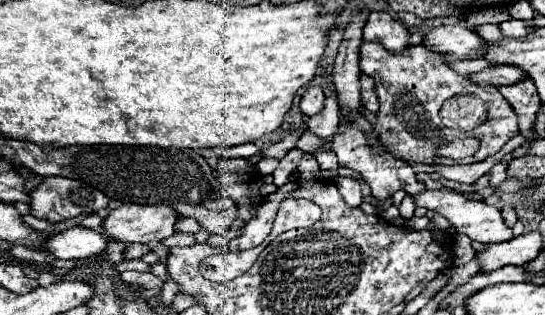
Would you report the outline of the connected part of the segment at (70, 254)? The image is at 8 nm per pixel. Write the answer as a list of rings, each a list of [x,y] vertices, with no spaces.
[[[75,226],[61,230],[59,234],[53,234],[45,240],[41,246],[43,252],[61,258],[61,260],[81,260],[99,256],[107,248],[107,238],[91,228]]]

